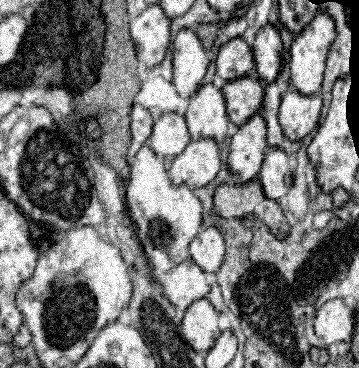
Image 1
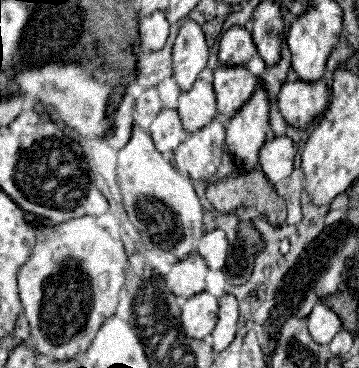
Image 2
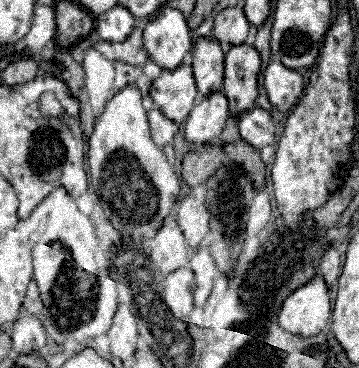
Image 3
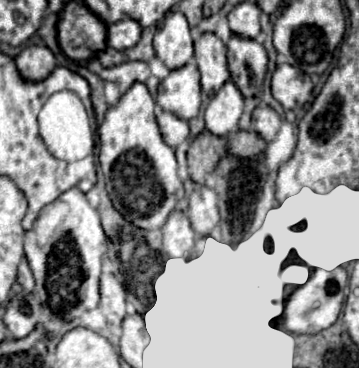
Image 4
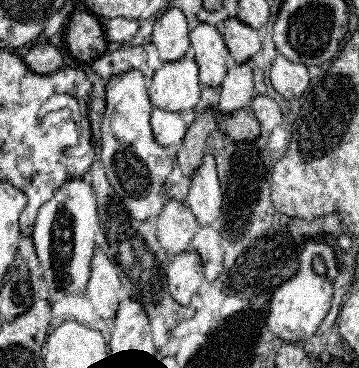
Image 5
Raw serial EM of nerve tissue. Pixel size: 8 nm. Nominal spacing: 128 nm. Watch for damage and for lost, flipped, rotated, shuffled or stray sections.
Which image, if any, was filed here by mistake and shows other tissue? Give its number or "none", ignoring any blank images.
none

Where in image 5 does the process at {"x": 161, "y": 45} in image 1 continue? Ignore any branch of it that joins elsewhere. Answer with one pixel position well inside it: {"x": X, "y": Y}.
{"x": 122, "y": 29}

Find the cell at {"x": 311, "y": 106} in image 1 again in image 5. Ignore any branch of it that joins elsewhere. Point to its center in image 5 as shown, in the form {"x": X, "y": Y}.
{"x": 291, "y": 80}

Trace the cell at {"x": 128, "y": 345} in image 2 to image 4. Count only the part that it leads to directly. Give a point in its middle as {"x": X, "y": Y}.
{"x": 113, "y": 294}

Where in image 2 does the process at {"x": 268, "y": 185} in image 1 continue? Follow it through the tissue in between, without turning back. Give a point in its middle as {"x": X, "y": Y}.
{"x": 277, "y": 156}

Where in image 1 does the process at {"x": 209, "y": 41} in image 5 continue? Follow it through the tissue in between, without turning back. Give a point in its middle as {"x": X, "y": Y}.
{"x": 244, "y": 97}

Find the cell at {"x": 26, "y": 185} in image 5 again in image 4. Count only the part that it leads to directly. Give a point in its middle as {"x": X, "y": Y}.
{"x": 6, "y": 137}

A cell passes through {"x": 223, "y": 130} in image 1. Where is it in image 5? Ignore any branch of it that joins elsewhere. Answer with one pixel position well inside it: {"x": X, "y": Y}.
{"x": 175, "y": 87}

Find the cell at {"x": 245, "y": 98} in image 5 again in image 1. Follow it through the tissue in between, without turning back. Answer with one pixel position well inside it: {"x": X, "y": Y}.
{"x": 199, "y": 165}

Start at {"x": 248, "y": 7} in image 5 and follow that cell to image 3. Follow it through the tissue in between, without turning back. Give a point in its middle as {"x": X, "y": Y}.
{"x": 231, "y": 27}

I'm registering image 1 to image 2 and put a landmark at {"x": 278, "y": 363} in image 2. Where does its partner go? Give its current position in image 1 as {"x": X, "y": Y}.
{"x": 275, "y": 365}

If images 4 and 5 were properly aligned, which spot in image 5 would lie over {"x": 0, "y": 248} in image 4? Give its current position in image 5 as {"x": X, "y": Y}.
{"x": 1, "y": 245}

